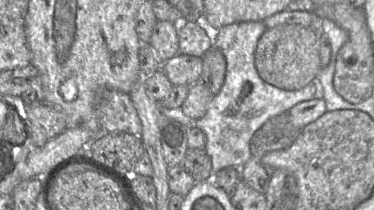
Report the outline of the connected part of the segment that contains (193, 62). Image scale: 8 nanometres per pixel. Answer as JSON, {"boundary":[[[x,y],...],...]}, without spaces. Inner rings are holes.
{"boundary":[[[178,53],[162,63],[161,70],[173,86],[191,86],[201,80],[202,57]]]}

